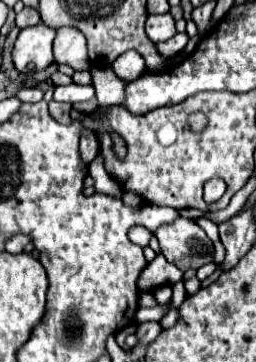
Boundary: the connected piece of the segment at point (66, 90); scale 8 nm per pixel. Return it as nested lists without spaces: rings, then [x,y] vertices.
[[[58,85],[54,87],[54,101],[64,101],[64,103],[78,103],[78,101],[88,101],[94,97],[94,87],[92,85]]]

